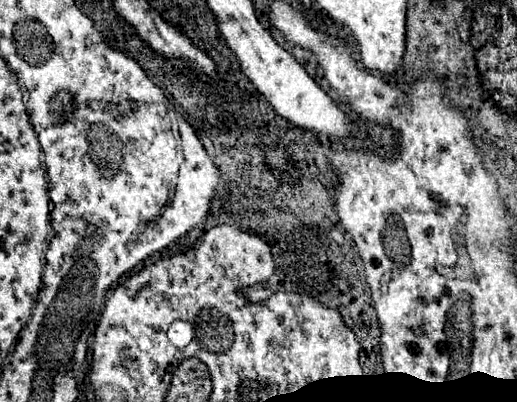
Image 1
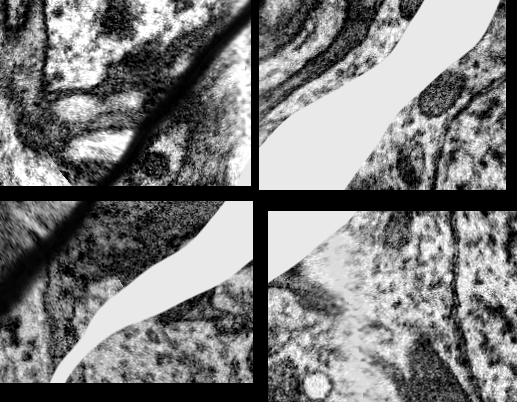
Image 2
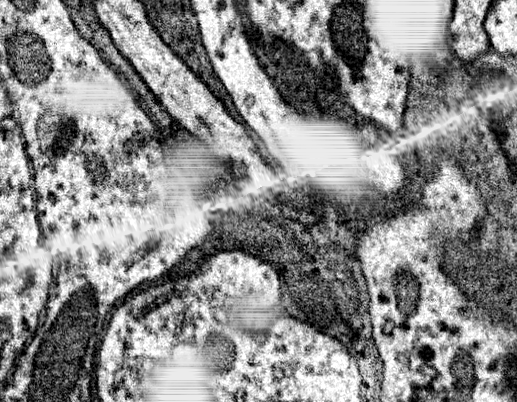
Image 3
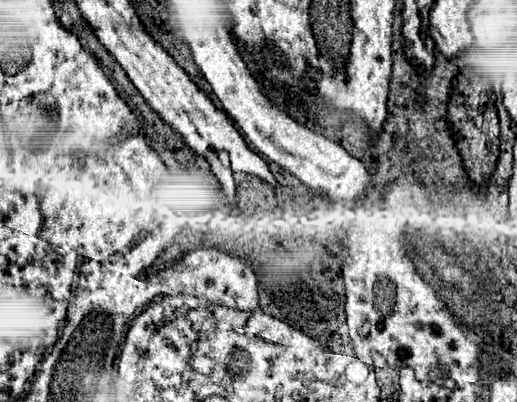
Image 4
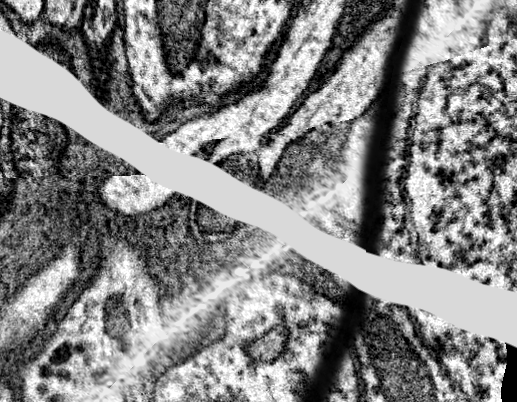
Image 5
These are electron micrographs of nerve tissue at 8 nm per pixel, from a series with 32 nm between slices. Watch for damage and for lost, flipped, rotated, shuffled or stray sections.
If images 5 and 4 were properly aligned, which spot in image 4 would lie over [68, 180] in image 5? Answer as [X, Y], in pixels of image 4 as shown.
[405, 167]

